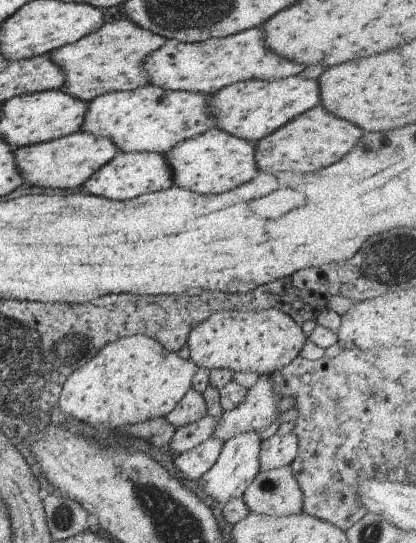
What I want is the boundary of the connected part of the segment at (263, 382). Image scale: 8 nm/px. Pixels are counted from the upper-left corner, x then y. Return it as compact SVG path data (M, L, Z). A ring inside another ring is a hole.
M259 374L254 385L246 390L245 399L233 410L221 413L211 437L221 445L232 437L247 432L257 434L260 441L270 438L279 425L276 421L278 411L275 409L278 401L270 375Z

